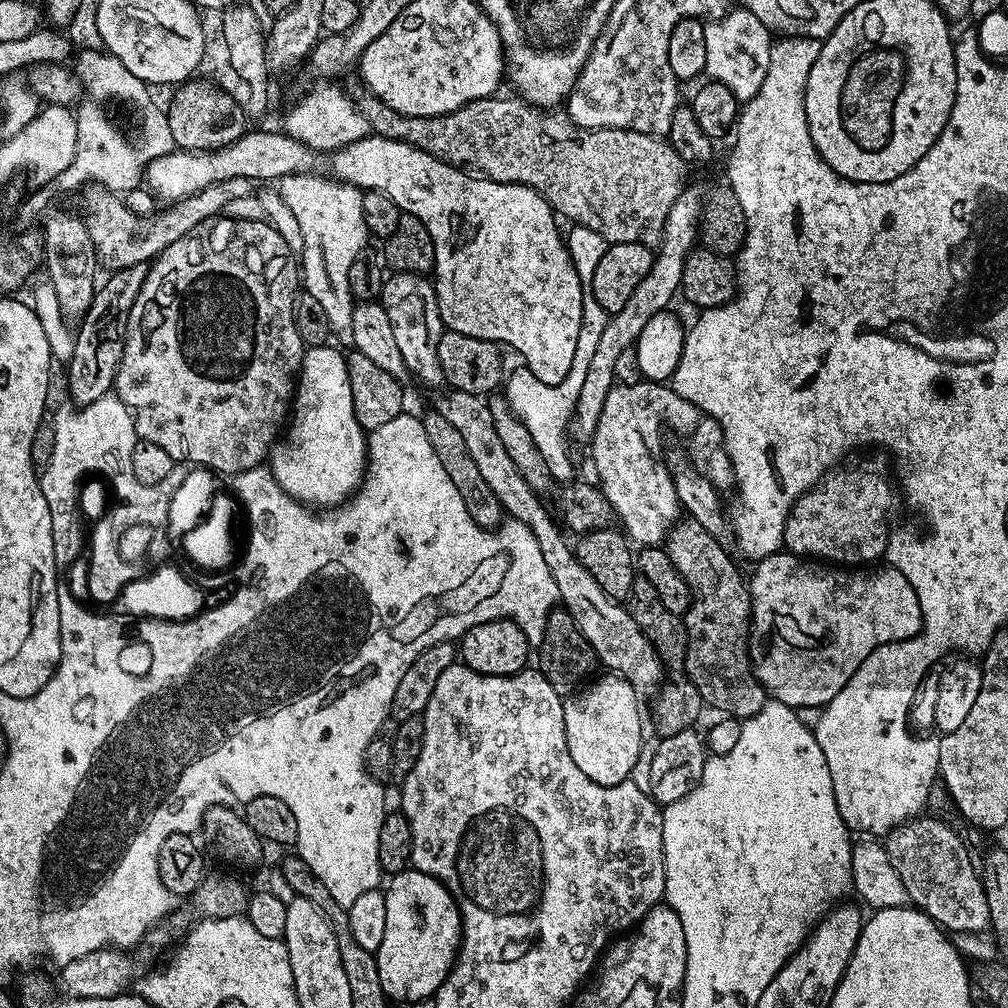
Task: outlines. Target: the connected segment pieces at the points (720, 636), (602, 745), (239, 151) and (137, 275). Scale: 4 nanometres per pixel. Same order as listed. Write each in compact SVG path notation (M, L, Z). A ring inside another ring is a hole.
M691 518L681 519L668 533L666 550L670 554L670 562L678 566L678 574L686 578L686 586L690 586L692 601L682 617L684 629L688 635L688 649L684 659L684 672L690 682L704 699L710 709L717 708L725 717L736 717L743 722L749 720L766 702L766 693L752 669L752 657L748 655L748 638L752 627L752 594L746 578L740 574L732 562L730 553L719 544Z
M604 674L601 680L595 680L564 700L566 746L574 766L586 778L609 788L631 777L646 735L646 724L640 721L641 697L630 681L615 674Z
M248 130L242 138L226 145L225 148L213 148L203 152L171 151L165 151L146 166L146 187L160 202L185 200L206 190L211 184L226 182L230 178L246 178L253 182L259 180L278 182L284 176L302 176L317 171L317 149L306 147L300 140L294 139L283 130L277 132Z
M135 264L129 268L118 268L111 273L112 277L108 281L101 283L94 294L94 302L90 302L90 310L79 321L75 329L75 340L73 356L66 362L68 368L68 396L73 405L85 406L98 402L103 396L109 395L113 391L116 382L116 371L122 362L124 353L124 335L128 329L128 319L130 310L134 302L138 302L138 290L142 290L142 282L146 282L148 264Z

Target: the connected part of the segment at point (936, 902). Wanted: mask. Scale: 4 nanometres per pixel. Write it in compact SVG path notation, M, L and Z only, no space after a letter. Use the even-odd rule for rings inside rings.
M921 814L899 824L883 841L909 901L949 933L983 933L989 927L986 890L964 840L948 824Z

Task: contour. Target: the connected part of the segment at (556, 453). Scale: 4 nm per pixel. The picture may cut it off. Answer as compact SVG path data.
M585 291L582 330L578 334L578 350L574 354L574 366L570 366L570 374L566 374L566 378L562 382L558 382L558 386L550 386L538 382L538 378L534 378L531 370L520 366L517 367L517 372L509 371L507 373L506 383L502 388L504 396L511 401L514 414L525 424L536 443L544 449L552 475L560 482L571 481L574 476L572 475L572 460L568 457L569 441L566 437L570 432L578 394L582 390L582 378L586 378L586 366L590 366L594 346L598 342L598 338L602 338L602 330L606 330L609 315L606 310L602 310L602 306L598 306L598 298L594 298L592 291Z

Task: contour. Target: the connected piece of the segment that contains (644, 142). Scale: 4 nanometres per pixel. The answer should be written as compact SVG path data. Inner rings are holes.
M371 94L359 97L358 107L375 135L405 140L410 146L469 176L532 188L546 198L557 217L564 219L565 216L573 225L602 234L609 244L641 244L650 249L659 245L664 238L670 206L674 206L686 187L684 159L672 149L667 139L625 128L579 128L568 117L567 111L541 110L519 98L496 99L475 100L465 108L441 116L403 116Z

